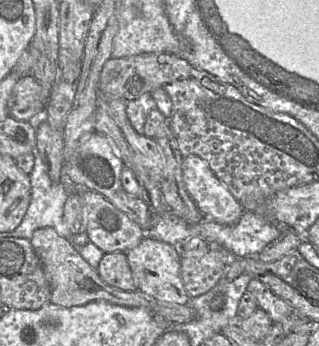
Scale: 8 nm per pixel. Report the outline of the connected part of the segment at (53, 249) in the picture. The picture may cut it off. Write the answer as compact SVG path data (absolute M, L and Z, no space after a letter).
M43 227L34 231L30 242L38 254L46 279L50 285L50 302L62 307L85 305L92 301L107 302L126 307L145 307L153 314L159 314L174 324L189 323L197 319L196 311L188 305L159 302L148 297L139 290L123 291L108 285L100 277L98 271L91 267L78 253L73 244L61 237L53 228Z

